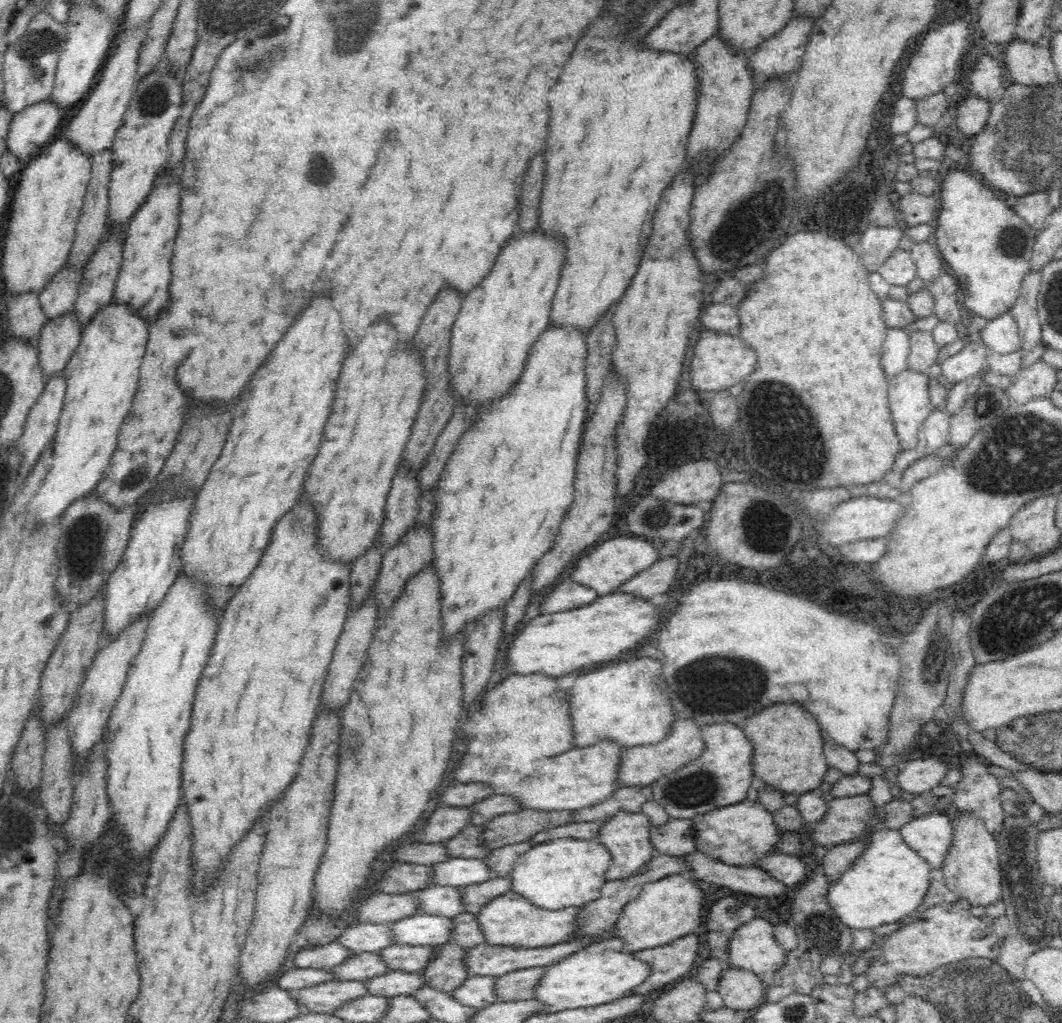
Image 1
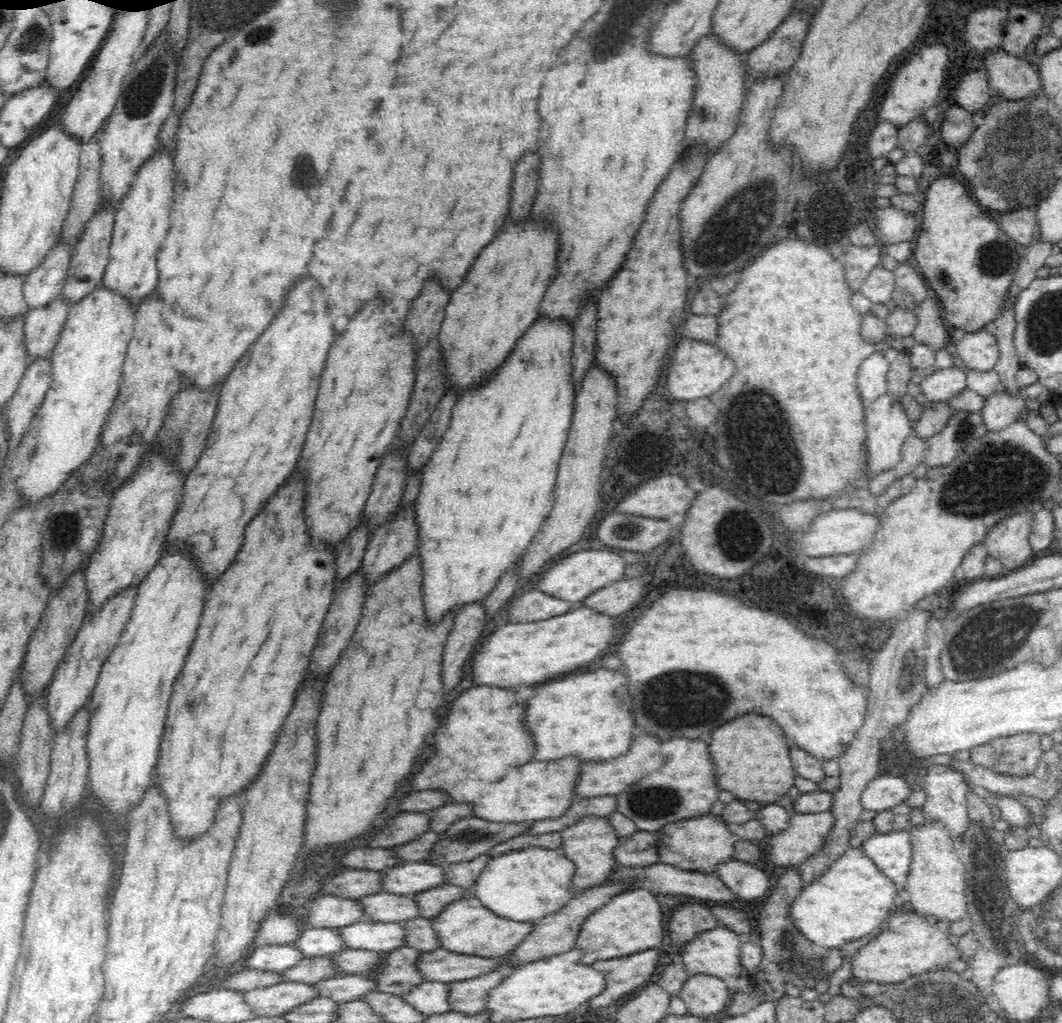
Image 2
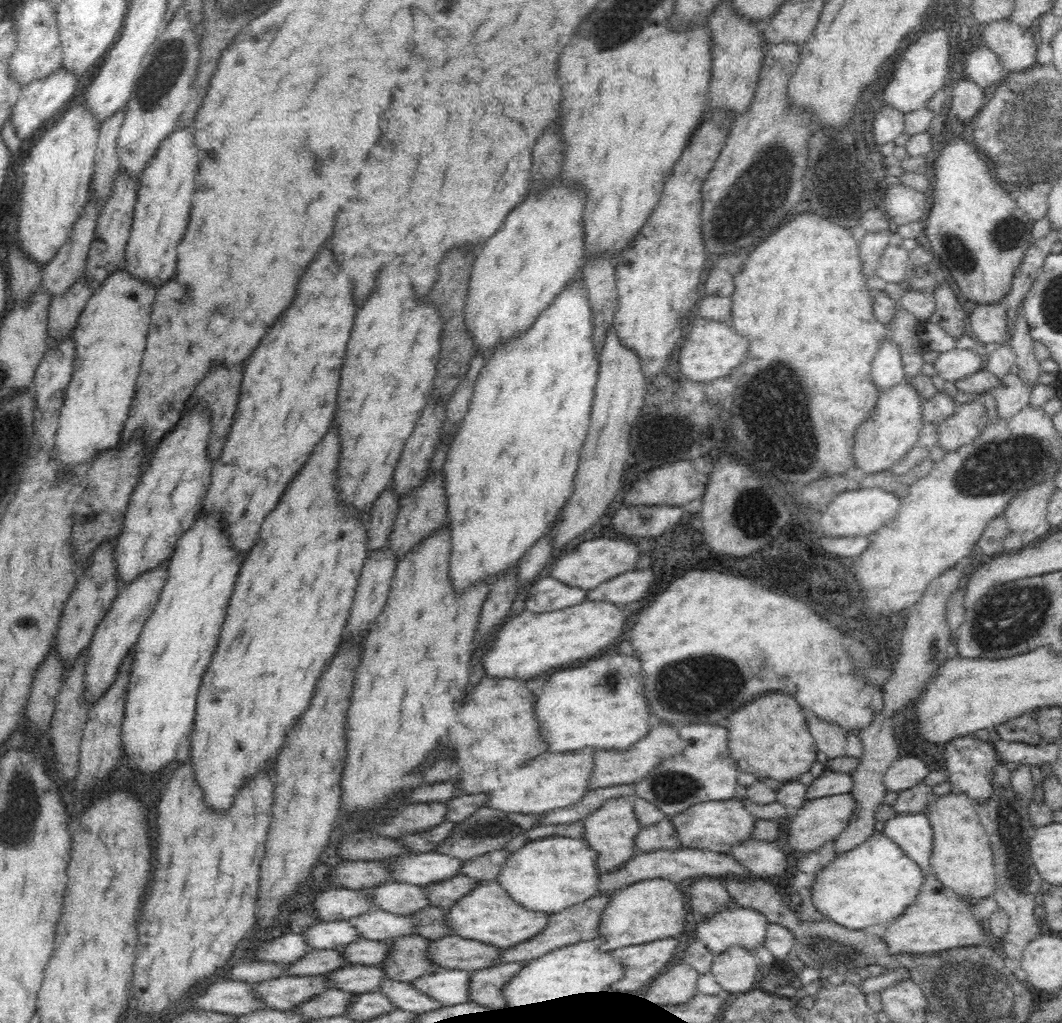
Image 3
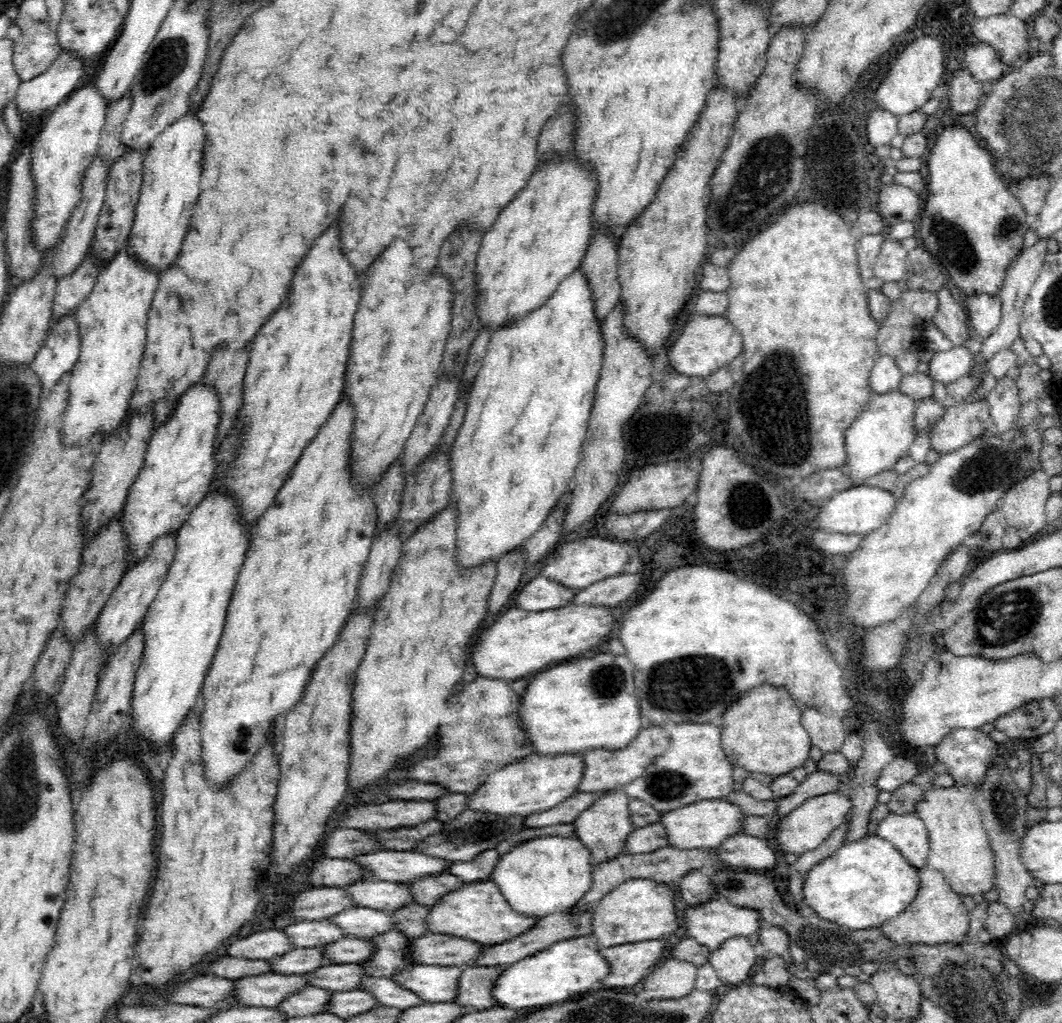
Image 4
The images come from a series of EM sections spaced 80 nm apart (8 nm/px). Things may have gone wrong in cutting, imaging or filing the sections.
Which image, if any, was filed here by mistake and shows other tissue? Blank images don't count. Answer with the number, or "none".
none

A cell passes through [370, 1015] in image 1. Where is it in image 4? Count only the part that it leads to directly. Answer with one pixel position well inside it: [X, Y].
[310, 1001]

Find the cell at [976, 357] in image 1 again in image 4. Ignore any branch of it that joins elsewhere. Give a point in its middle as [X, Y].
[947, 367]

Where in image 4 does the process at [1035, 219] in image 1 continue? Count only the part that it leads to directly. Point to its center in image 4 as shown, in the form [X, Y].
[1032, 192]

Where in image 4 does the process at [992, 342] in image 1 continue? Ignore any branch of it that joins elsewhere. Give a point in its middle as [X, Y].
[985, 311]

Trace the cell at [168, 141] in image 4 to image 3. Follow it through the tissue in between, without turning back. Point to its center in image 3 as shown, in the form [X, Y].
[165, 193]

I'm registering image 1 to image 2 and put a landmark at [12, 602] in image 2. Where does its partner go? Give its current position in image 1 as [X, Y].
[36, 603]

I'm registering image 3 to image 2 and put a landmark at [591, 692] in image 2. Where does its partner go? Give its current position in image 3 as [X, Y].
[617, 680]

